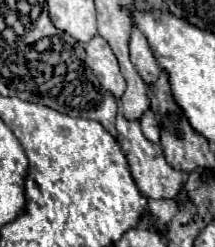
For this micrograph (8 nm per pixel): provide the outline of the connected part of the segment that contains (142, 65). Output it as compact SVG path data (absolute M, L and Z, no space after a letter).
M134 29L130 37L130 61L134 63L136 71L140 73L146 85L156 83L160 75L160 67L156 63L156 57L150 51L150 45L146 43L146 37L138 29Z

